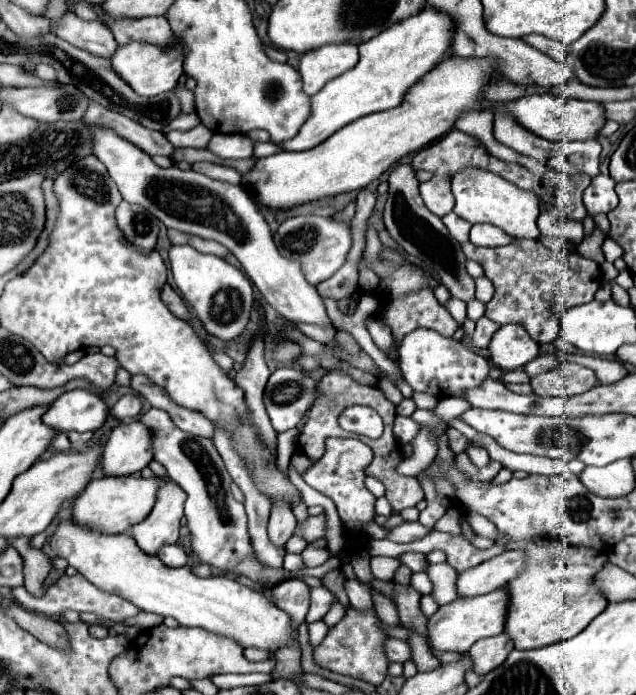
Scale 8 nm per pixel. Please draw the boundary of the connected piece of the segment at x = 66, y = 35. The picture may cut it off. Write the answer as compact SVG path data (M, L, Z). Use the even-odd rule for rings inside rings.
M65 12L59 20L51 22L51 32L81 50L89 50L91 54L105 58L109 58L109 54L113 54L117 48L113 32L109 32L101 20L87 22L81 20L75 12Z

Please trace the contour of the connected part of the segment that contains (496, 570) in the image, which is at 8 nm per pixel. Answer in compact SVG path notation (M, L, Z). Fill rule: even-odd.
M507 550L505 554L491 558L479 566L473 566L457 576L459 598L473 598L489 594L507 586L525 566L523 550Z

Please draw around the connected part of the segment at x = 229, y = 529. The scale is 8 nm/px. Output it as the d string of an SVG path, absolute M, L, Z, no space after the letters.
M151 408L149 412L145 412L139 420L153 434L155 460L161 462L165 466L169 478L187 492L185 518L187 518L187 528L191 532L191 552L193 552L189 568L193 564L215 564L215 568L219 568L219 570L229 570L229 572L235 572L235 574L243 574L243 576L251 578L253 582L261 584L261 574L265 574L265 570L261 570L261 566L257 566L257 562L253 562L253 552L251 552L249 534L247 534L245 508L243 508L241 502L237 502L231 496L231 490L229 490L231 478L229 478L229 472L225 470L225 464L223 464L221 456L219 454L215 456L213 442L209 438L199 438L199 436L193 436L193 434L187 434L187 432L179 430L171 422L171 418L163 410L157 410L157 408Z

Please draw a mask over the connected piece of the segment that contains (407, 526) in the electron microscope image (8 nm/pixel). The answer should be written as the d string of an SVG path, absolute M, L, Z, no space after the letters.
M403 522L401 526L391 530L389 540L393 540L393 542L415 542L415 540L425 538L429 532L433 532L433 530L423 526L421 522Z

